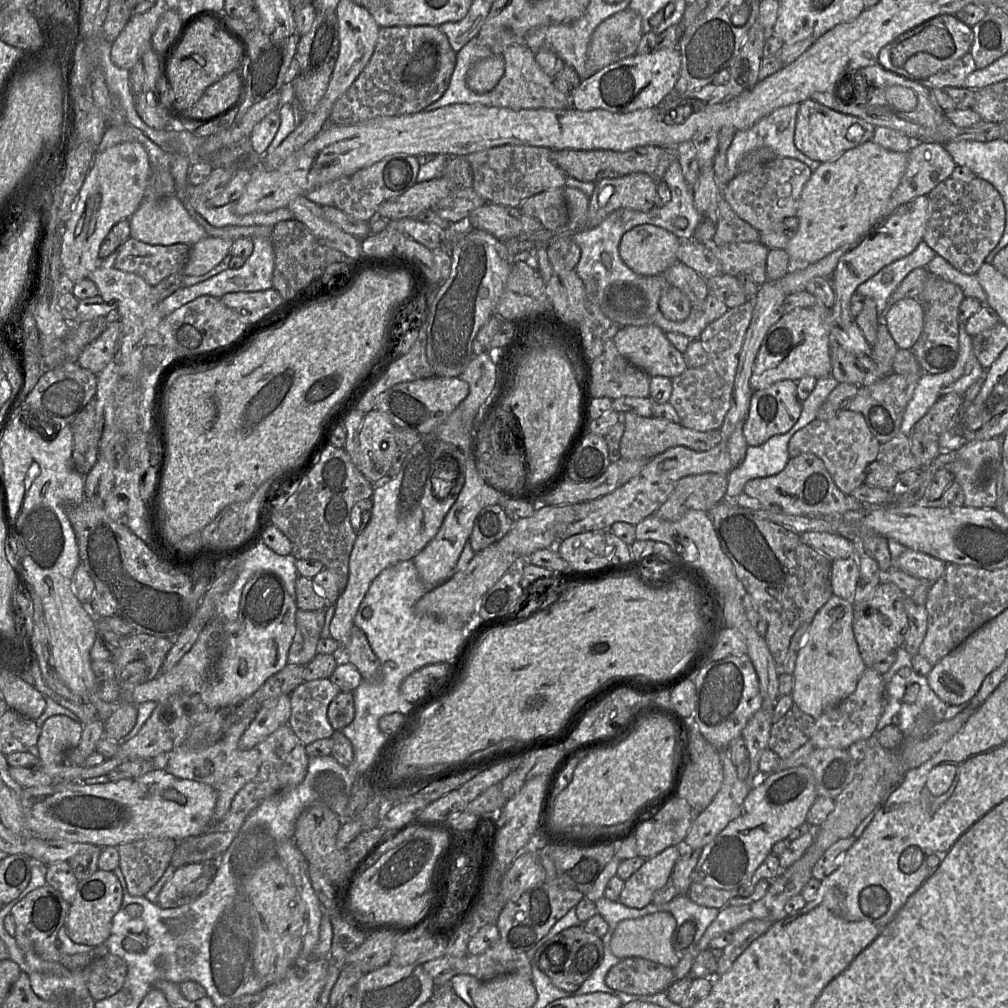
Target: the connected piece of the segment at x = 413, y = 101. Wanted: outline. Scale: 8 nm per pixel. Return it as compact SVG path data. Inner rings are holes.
M435 26L380 27L374 52L360 75L334 104L329 120L333 125L348 126L377 117L421 112L447 90L456 64L456 52L447 36Z

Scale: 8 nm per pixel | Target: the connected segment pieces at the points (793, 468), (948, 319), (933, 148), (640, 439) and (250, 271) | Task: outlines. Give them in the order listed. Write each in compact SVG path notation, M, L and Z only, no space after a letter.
M812 453L790 458L785 468L776 475L749 480L743 492L758 499L763 509L798 516L841 517L849 510L872 508L839 490L823 461Z
M929 275L917 299L924 309L924 327L918 340L910 348L923 373L940 374L952 369L959 353L959 306L964 295L962 289L942 278Z
M915 142L908 153L903 177L885 208L885 219L899 206L918 196L927 196L939 183L951 177L956 166L945 145Z
M632 412L618 413L619 422L625 423L620 440L621 458L627 460L651 459L668 448L684 446L697 452L705 452L716 446L723 439L719 430L697 431L667 419L639 416Z
M263 237L255 238L253 239L253 246L252 254L245 260L241 268L228 268L206 281L188 287L181 287L159 302L159 311L162 313L163 319L174 310L202 295L221 298L223 295L232 292L255 292L271 289L273 286L272 278L275 267L275 254L272 241Z

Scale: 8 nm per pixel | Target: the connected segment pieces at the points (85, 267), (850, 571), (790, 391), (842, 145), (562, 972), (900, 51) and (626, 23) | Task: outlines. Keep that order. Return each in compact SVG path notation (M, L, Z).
M123 142L104 151L99 151L80 189L76 205L66 223L61 242L61 265L69 286L88 278L88 274L100 266L99 250L103 240L116 223L129 219L137 211L143 202L151 176L152 169L148 154L138 142Z
M855 556L832 561L831 585L833 595L854 602L859 579L859 564Z
M794 380L778 381L767 388L754 391L747 418L743 425L744 438L749 446L759 446L774 435L787 433L798 421L802 410Z
M809 98L800 103L797 113L794 143L807 157L821 163L834 161L844 152L873 138L875 126L856 116L837 112Z
M583 924L569 927L542 946L534 955L538 969L544 972L554 986L574 992L592 975L603 960L604 947L601 938L587 932Z
M931 25L898 43L891 50L891 61L895 66L902 67L918 52L926 52L937 58L956 60L960 57L960 44L956 43L950 31Z
M631 9L602 21L588 45L585 61L588 74L593 75L613 62L635 55L642 35L642 17Z

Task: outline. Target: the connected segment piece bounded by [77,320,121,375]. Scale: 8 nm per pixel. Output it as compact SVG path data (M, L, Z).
M110 321L101 335L82 350L77 363L96 375L99 374L117 352L120 334L120 321Z

